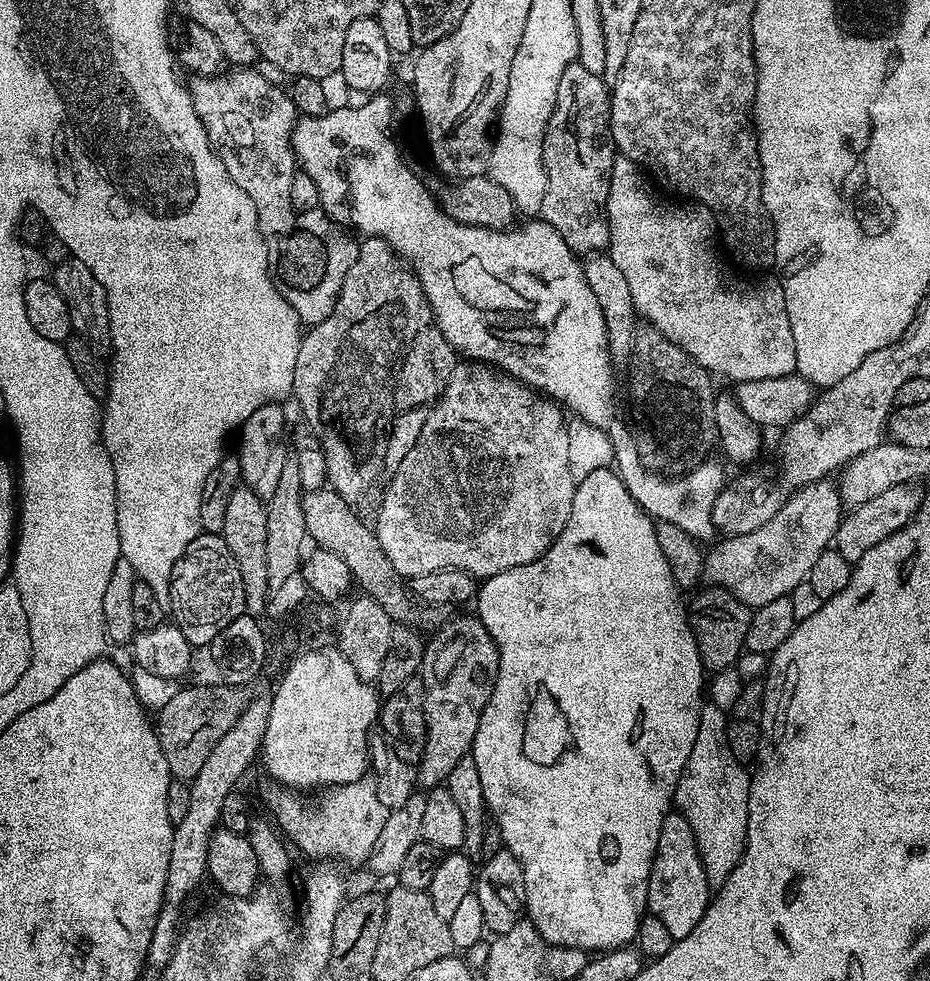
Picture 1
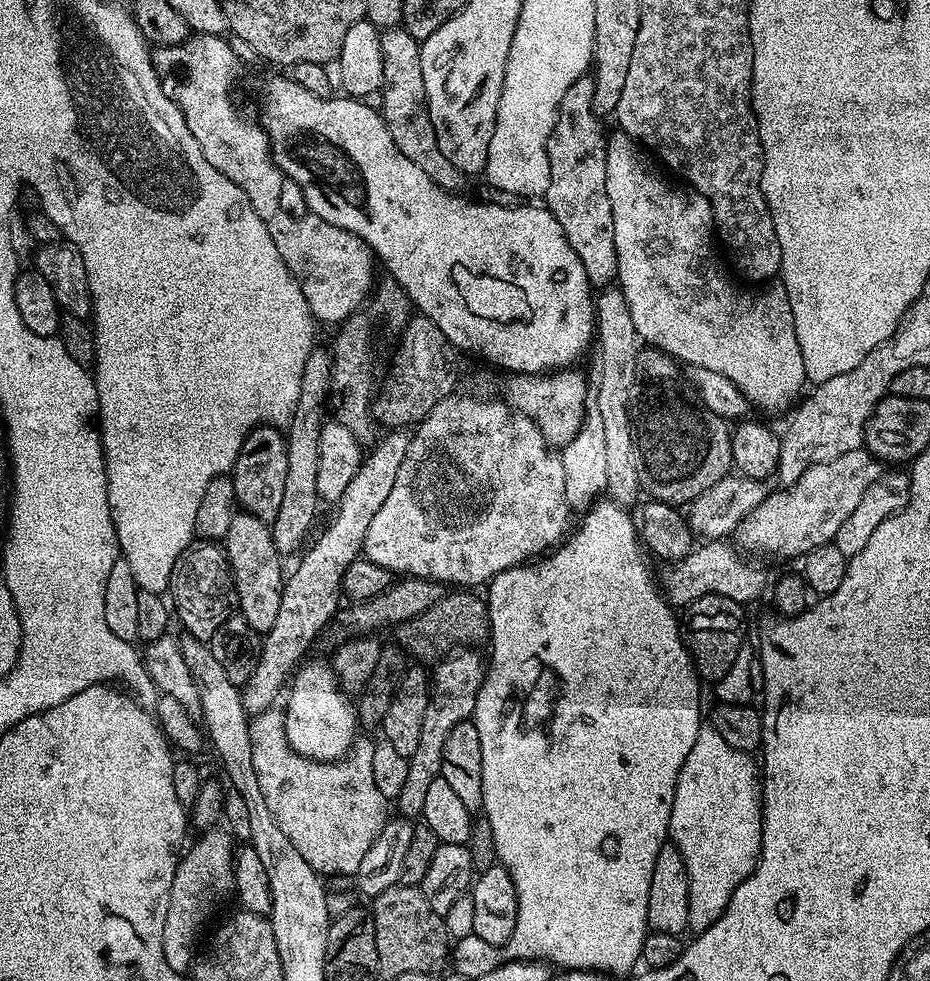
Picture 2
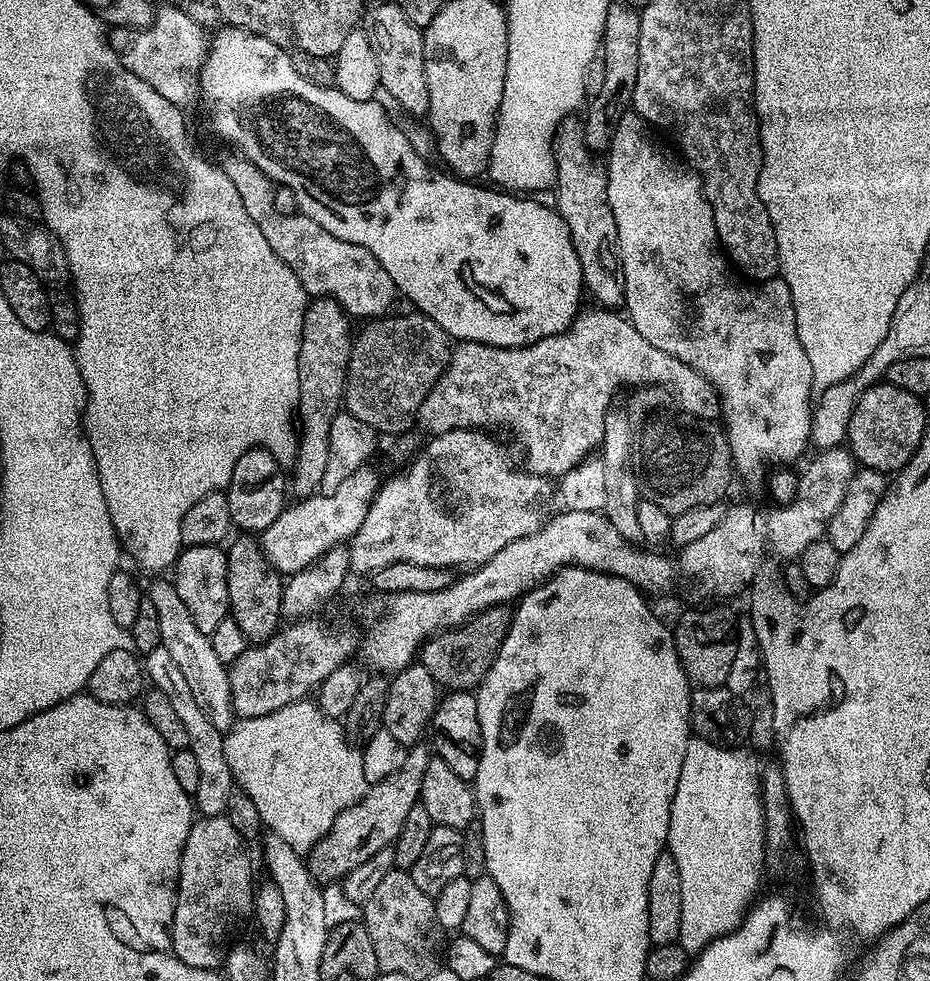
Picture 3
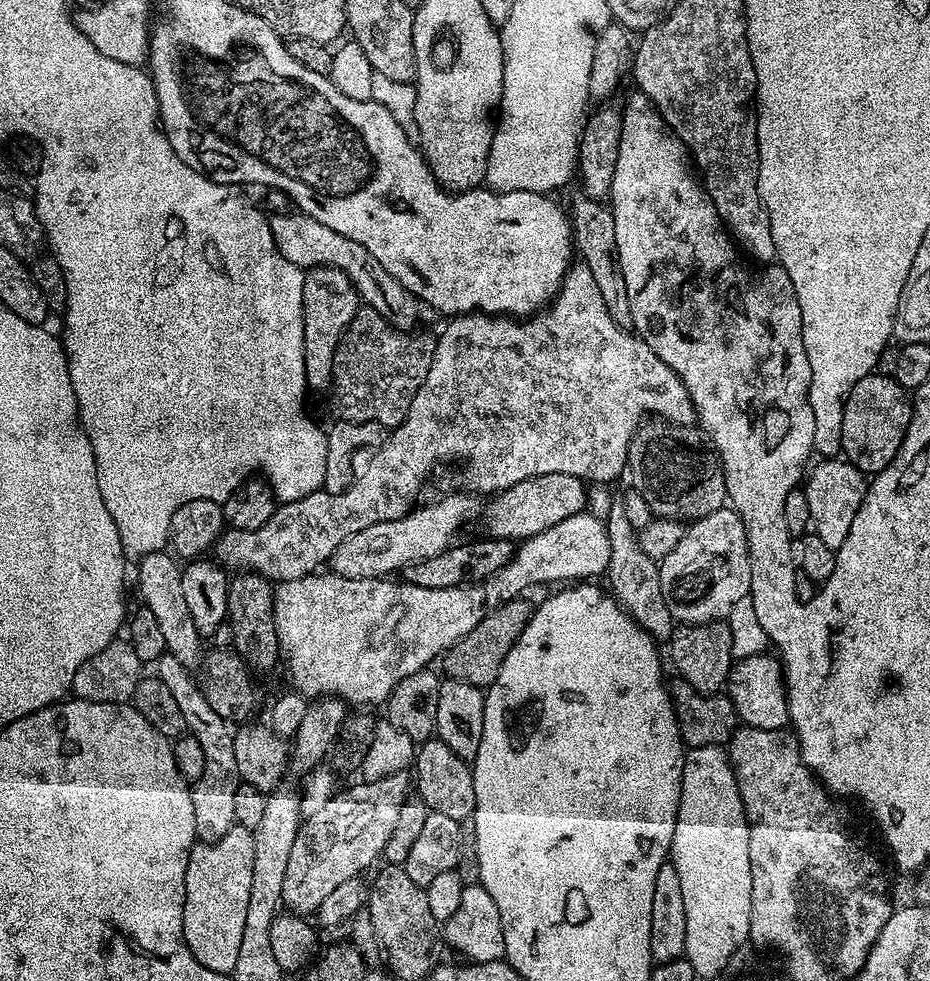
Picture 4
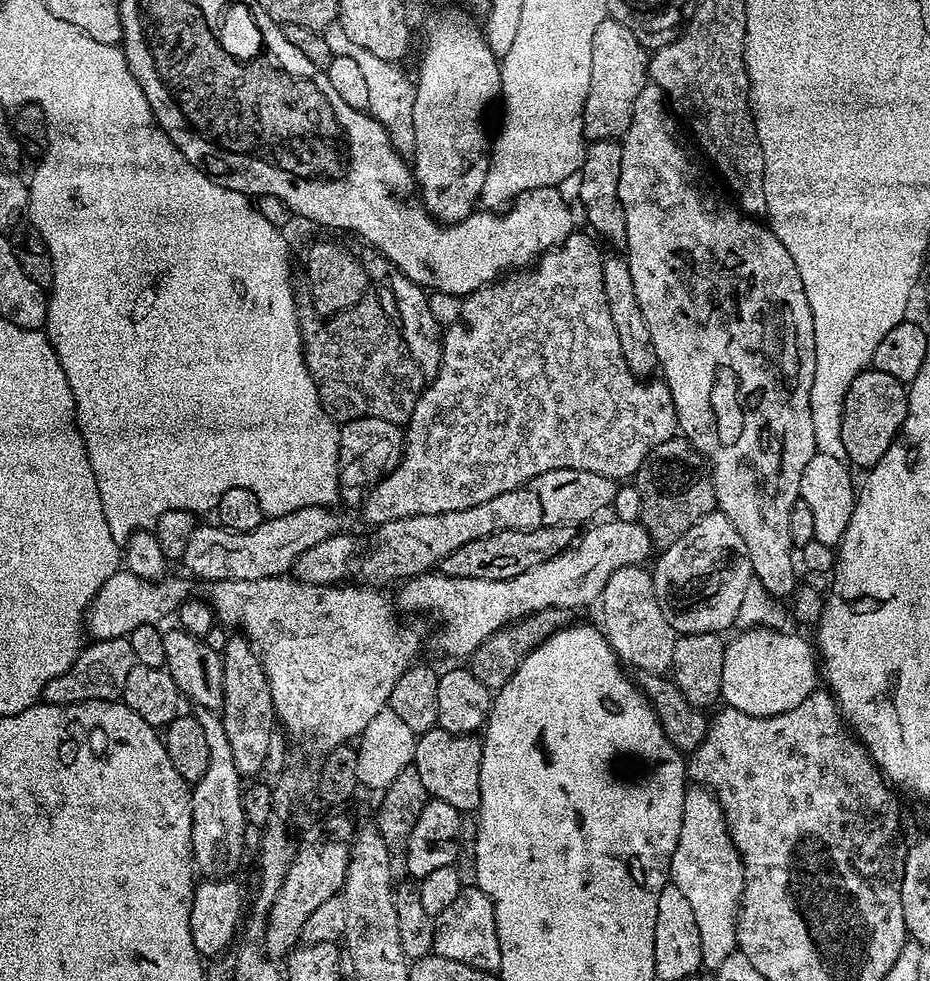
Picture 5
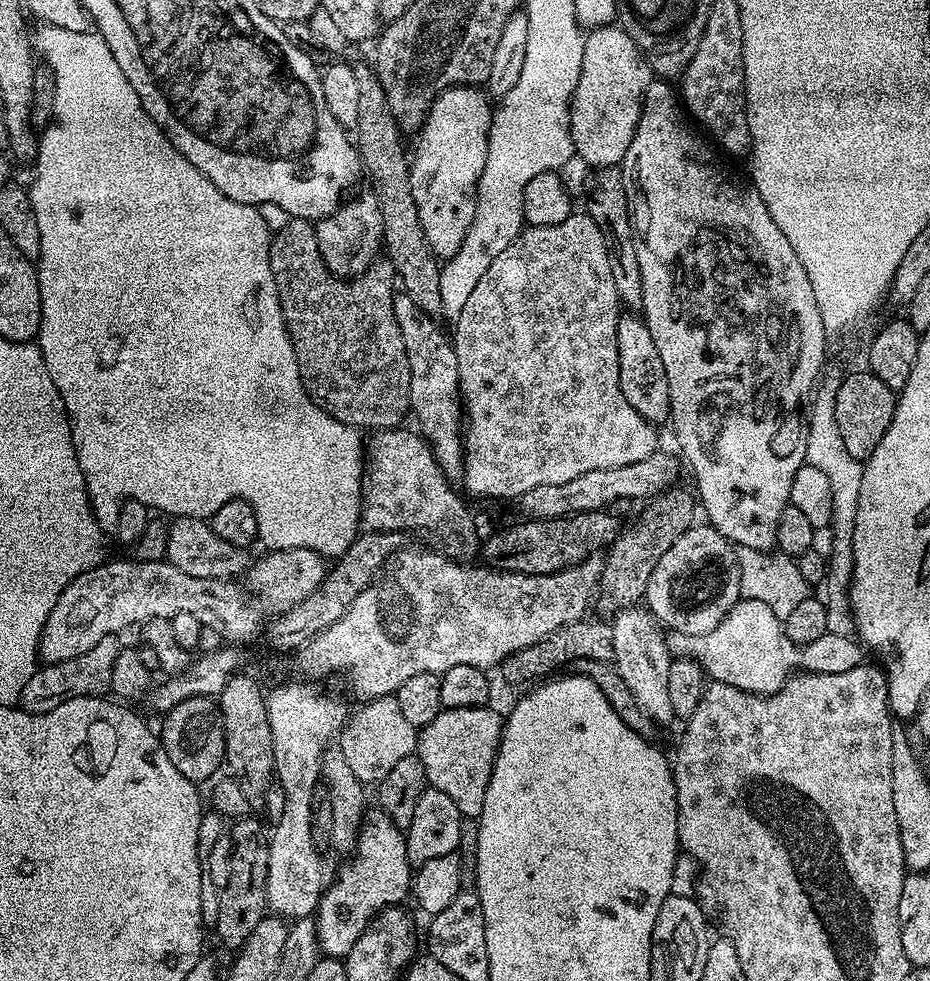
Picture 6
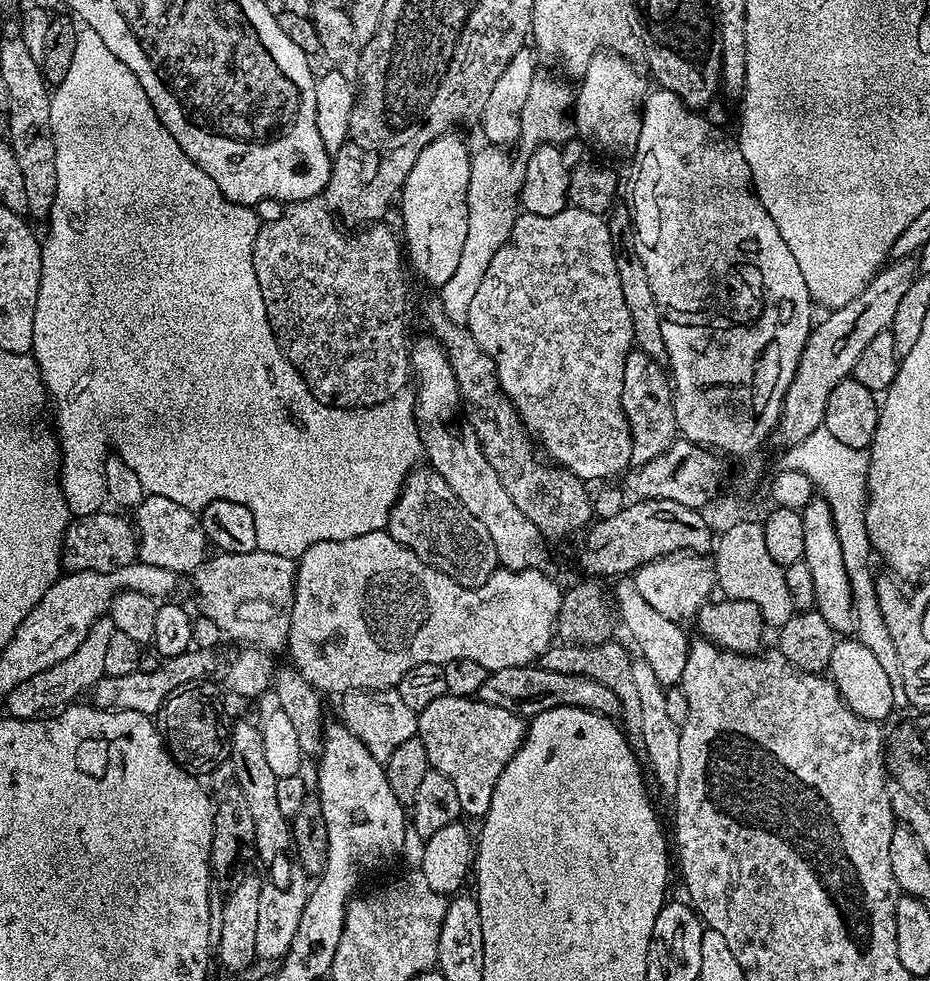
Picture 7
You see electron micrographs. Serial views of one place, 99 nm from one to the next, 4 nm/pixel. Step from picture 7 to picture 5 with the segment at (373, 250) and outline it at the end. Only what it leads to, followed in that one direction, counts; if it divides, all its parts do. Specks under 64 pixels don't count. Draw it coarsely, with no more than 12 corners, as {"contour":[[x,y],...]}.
{"contour":[[375,295],[300,322],[333,420],[407,425],[425,377]]}

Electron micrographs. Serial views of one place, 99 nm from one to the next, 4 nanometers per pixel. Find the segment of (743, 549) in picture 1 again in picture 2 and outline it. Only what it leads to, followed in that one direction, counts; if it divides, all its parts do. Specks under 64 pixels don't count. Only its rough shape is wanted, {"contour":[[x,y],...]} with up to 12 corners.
{"contour":[[709,540],[658,572],[665,600],[725,596],[742,606],[767,574],[731,543]]}

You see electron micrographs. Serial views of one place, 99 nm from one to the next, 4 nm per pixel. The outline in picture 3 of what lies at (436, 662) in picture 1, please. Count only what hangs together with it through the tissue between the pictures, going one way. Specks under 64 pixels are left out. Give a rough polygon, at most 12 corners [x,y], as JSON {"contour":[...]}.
{"contour":[[430,759],[403,768],[342,810],[306,856],[317,882],[339,881],[396,843],[420,803]]}

